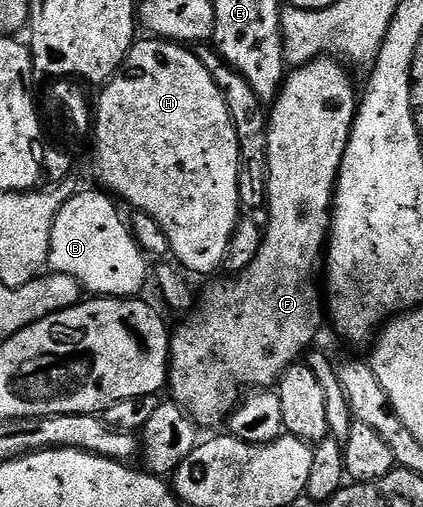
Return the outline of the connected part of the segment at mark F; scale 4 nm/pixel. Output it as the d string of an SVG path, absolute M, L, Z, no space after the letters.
M322 57L288 72L268 112L269 224L264 224L259 253L255 253L255 261L236 277L225 277L229 279L211 284L202 295L200 292L195 303L197 316L172 332L167 391L173 394L170 395L172 402L181 404L189 412L198 428L224 424L239 403L241 387L272 388L284 371L314 346L313 338L321 327L321 315L323 319L323 303L317 300L313 270L322 266L327 250L337 170L341 168L359 102L358 92L353 92L353 83L340 65L336 58Z

